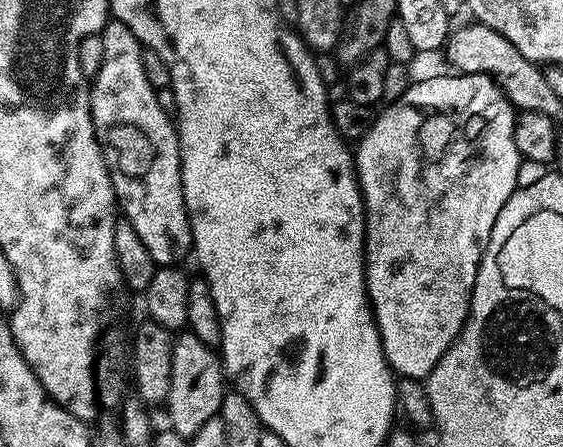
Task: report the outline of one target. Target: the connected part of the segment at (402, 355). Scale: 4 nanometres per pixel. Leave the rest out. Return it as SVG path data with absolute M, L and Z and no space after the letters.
M465 74L458 75L458 80L454 84L449 84L449 80L445 76L433 76L429 81L421 80L410 83L407 91L397 100L392 101L385 109L381 117L377 121L373 120L368 125L365 135L359 140L355 148L355 167L357 170L357 182L361 185L361 195L365 201L365 287L369 293L369 302L373 309L373 317L377 320L377 329L381 335L381 345L385 351L385 359L389 361L390 368L398 377L406 376L409 380L424 381L432 372L434 366L439 362L439 358L443 358L443 354L453 345L461 329L465 327L465 319L469 316L469 300L473 296L473 287L477 278L477 271L481 265L481 257L483 255L483 245L488 241L491 230L495 226L495 218L499 214L499 210L503 210L503 206L507 202L507 198L517 188L517 175L519 174L519 166L523 157L519 154L519 150L515 146L515 122L517 121L515 109L509 97L502 92L501 88L495 82L485 82L489 84L469 84L470 77Z

